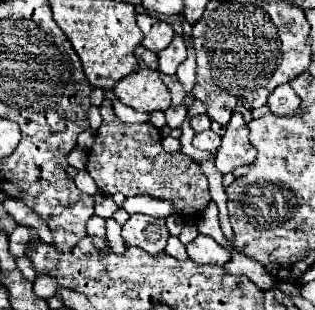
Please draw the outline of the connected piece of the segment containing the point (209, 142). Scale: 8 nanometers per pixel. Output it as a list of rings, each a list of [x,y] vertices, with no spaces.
[[[207,129],[207,131],[195,135],[193,145],[197,145],[197,149],[203,149],[203,151],[217,151],[217,147],[221,145],[221,137],[215,131]]]

